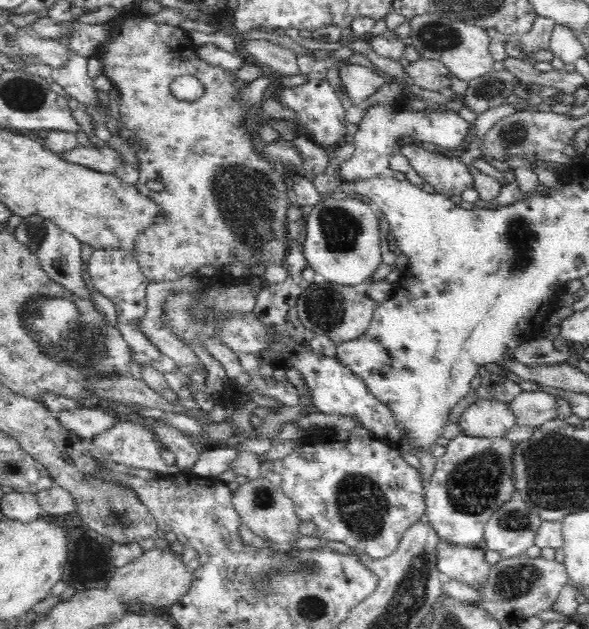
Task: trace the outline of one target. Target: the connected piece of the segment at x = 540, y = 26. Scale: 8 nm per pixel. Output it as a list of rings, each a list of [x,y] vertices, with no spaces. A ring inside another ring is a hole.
[[[537,16],[531,32],[512,40],[516,49],[524,54],[522,60],[525,64],[535,66],[539,62],[535,54],[539,54],[543,50],[550,50],[551,34],[553,34],[555,26],[557,23],[552,18]]]

